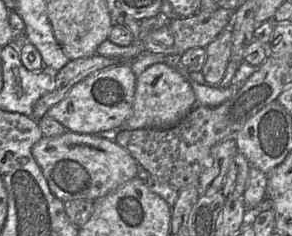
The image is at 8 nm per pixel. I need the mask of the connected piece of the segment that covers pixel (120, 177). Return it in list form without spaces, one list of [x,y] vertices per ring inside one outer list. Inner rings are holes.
[[[66,131],[60,136],[43,137],[32,147],[51,192],[63,202],[75,199],[95,201],[116,191],[137,177],[138,163],[116,141],[98,135]]]

